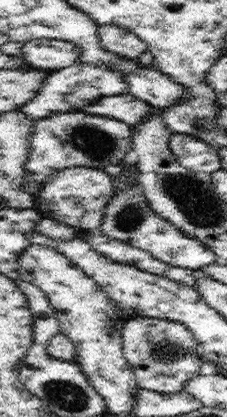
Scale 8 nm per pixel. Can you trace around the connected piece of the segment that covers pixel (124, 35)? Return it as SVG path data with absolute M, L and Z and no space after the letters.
M103 25L100 27L100 33L105 49L131 60L137 61L145 51L149 51L149 42L127 28Z

